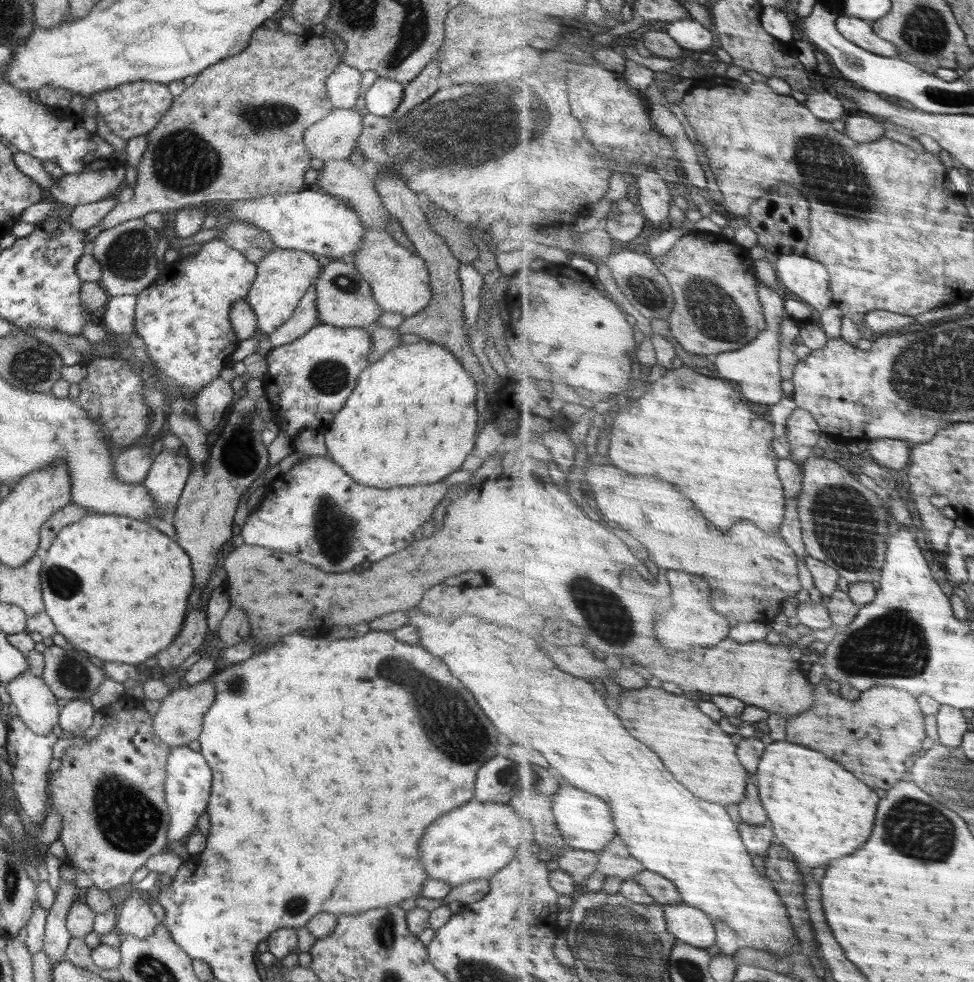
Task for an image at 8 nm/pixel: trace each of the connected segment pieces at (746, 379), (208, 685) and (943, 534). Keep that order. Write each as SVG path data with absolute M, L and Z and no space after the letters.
M761 281L757 286L757 290L761 296L762 305L765 307L769 328L761 335L761 338L751 343L750 346L746 346L742 350L720 354L718 360L715 360L715 365L724 379L738 385L740 393L752 403L774 406L782 402L785 397L785 378L782 376L782 365L780 363L780 355L782 355L781 326L782 321L790 317L786 312L784 298L776 290Z
M210 680L200 681L196 685L184 684L173 688L152 717L154 734L162 739L168 747L188 746L191 741L198 740L202 732L203 718L210 705L216 699L216 688Z
M915 497L918 514L921 516L922 532L928 536L931 542L940 549L947 547L949 539L956 529L956 522L942 513L941 508L937 508L930 502L930 497Z

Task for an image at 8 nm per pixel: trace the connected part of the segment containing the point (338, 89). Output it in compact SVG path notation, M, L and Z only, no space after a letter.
M340 62L326 79L326 92L332 107L355 108L360 95L360 83L362 83L361 72Z

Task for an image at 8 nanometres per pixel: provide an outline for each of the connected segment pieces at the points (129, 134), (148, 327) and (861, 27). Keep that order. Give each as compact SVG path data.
M128 82L128 84L120 84L114 90L104 90L104 92L96 92L89 98L96 101L97 112L102 116L102 120L106 122L106 126L120 138L128 140L129 138L146 135L151 131L162 115L170 108L173 96L170 90L164 84L158 82Z
M204 241L198 253L181 256L166 265L157 280L137 295L134 334L144 340L146 354L162 378L170 378L165 388L172 394L188 396L199 392L206 384L220 377L220 371L229 363L229 356L238 348L240 340L233 332L229 312L236 302L244 301L257 276L257 264L249 262L238 250L224 241Z
M841 15L838 18L838 28L842 31L842 34L858 44L858 46L862 46L862 48L866 48L869 51L874 51L876 54L885 55L886 57L900 56L900 50L896 48L896 44L882 38L875 31L872 23L868 19L856 16Z

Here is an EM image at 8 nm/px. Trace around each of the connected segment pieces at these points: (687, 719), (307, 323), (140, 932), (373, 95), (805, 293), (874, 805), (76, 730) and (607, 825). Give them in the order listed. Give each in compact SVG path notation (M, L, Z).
M649 686L642 690L623 689L619 698L622 705L617 713L626 728L641 742L646 742L646 745L666 762L672 775L690 790L694 790L694 794L702 798L710 798L710 801L724 804L726 807L732 804L739 805L746 799L751 776L738 757L739 740L732 734L728 734L718 721L704 714L698 707L697 701L687 698L684 694L667 692L662 687Z
M313 285L304 294L290 318L275 332L272 332L268 338L273 347L290 344L307 334L314 325L319 323L318 310L316 310L316 292Z
M130 890L130 895L120 908L116 931L123 937L134 936L142 940L148 938L159 924L150 908L148 895L140 894L138 890Z
M378 77L366 91L366 106L363 112L392 117L403 99L405 85L392 78Z
M787 254L779 258L775 269L781 286L814 306L818 312L822 313L835 304L829 268L818 259L810 258L808 254Z
M787 738L767 746L757 773L762 802L770 814L776 836L780 838L778 841L790 848L796 856L800 856L797 858L799 864L812 868L826 866L836 858L844 858L848 854L858 852L872 836L880 796L876 794L876 790L864 784L864 780L856 778L856 775L848 772L845 767L818 749L789 742Z
M82 697L69 700L60 708L59 725L64 732L74 733L74 736L83 736L87 728L93 726L96 712L91 699Z
M562 784L562 788L558 789L558 794L554 795L552 801L553 813L557 821L555 825L559 827L567 846L599 852L619 836L610 806L600 796L594 796L577 786Z

